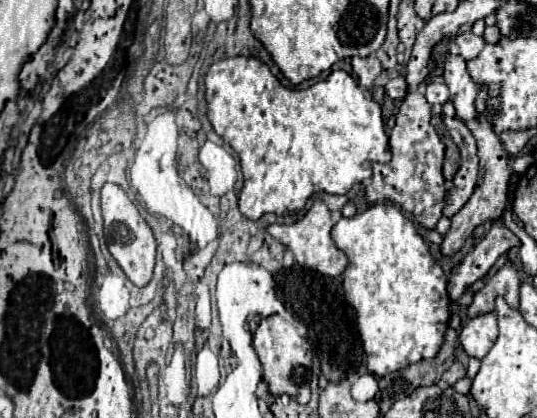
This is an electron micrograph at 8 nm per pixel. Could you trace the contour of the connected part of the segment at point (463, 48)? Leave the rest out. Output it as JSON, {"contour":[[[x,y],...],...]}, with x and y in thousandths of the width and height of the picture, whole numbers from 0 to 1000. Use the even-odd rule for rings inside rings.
{"contour":[[[866,77],[866,81],[851,86],[851,110],[855,110],[855,129],[866,144],[881,144],[896,129],[896,120],[903,115],[903,100],[899,100],[899,91],[885,86],[881,77]]]}

